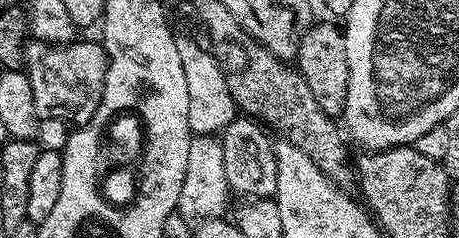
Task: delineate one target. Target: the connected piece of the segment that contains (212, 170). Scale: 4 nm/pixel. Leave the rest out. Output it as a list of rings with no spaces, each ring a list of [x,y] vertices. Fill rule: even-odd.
[[[183,36],[177,38],[177,47],[179,60],[183,64],[183,77],[187,79],[189,127],[197,135],[191,144],[191,152],[187,152],[187,176],[183,176],[183,192],[179,196],[177,210],[183,217],[192,220],[221,218],[225,205],[231,199],[231,191],[223,172],[223,148],[217,135],[227,128],[227,124],[231,124],[233,118],[238,117],[239,107],[227,88],[221,65],[206,47],[204,50],[199,43]],[[201,134],[213,134],[213,138],[201,138]]]

